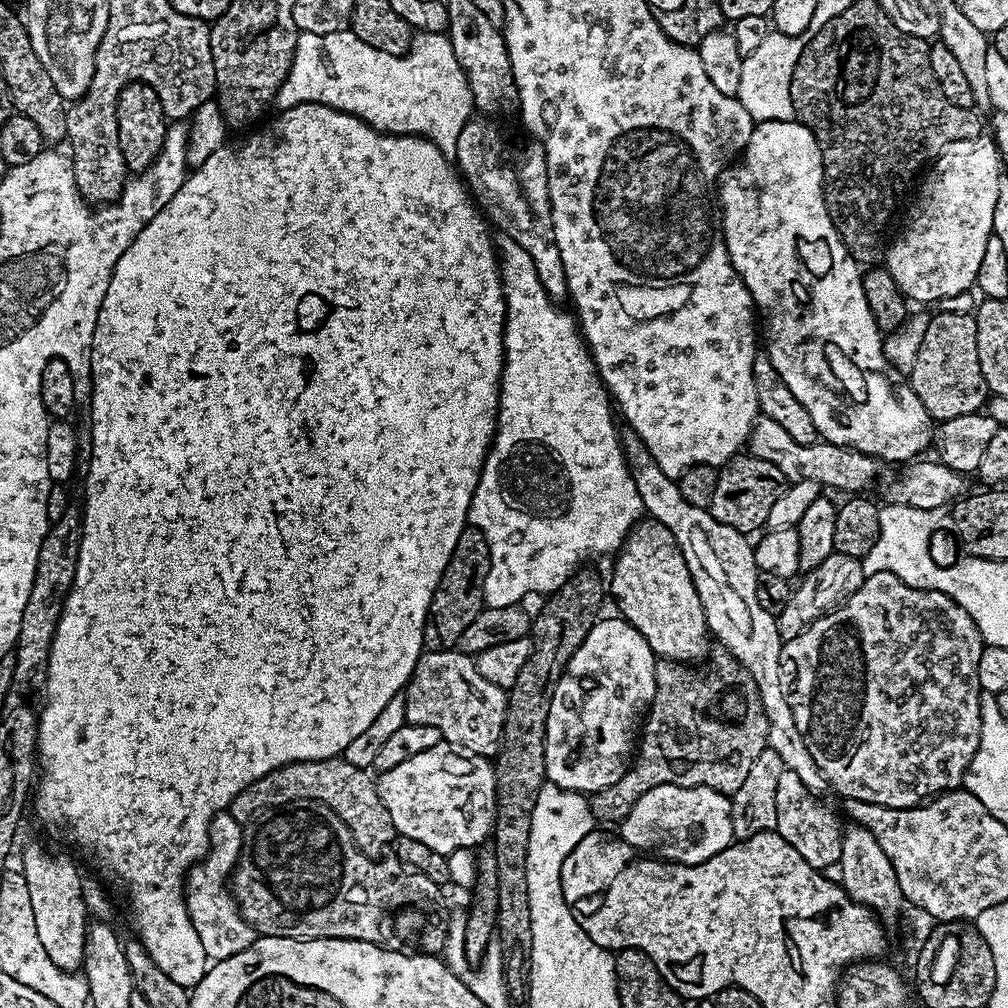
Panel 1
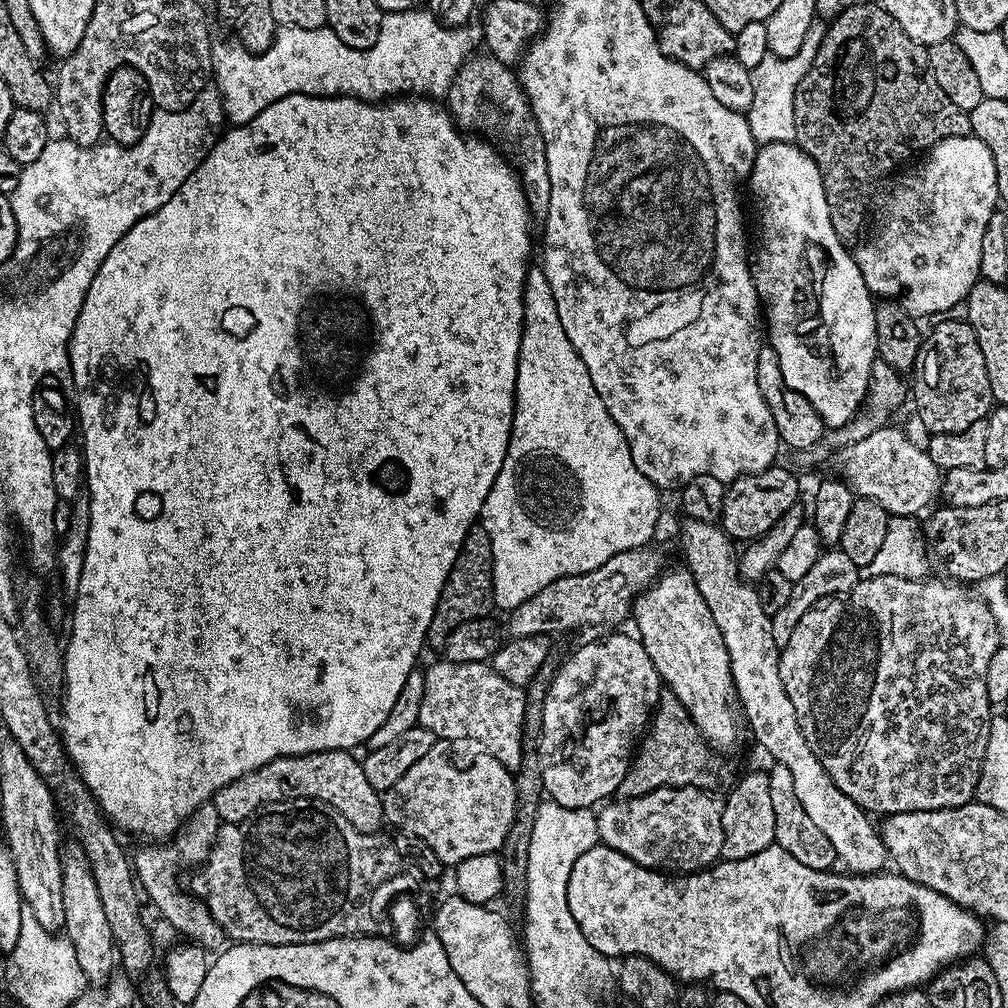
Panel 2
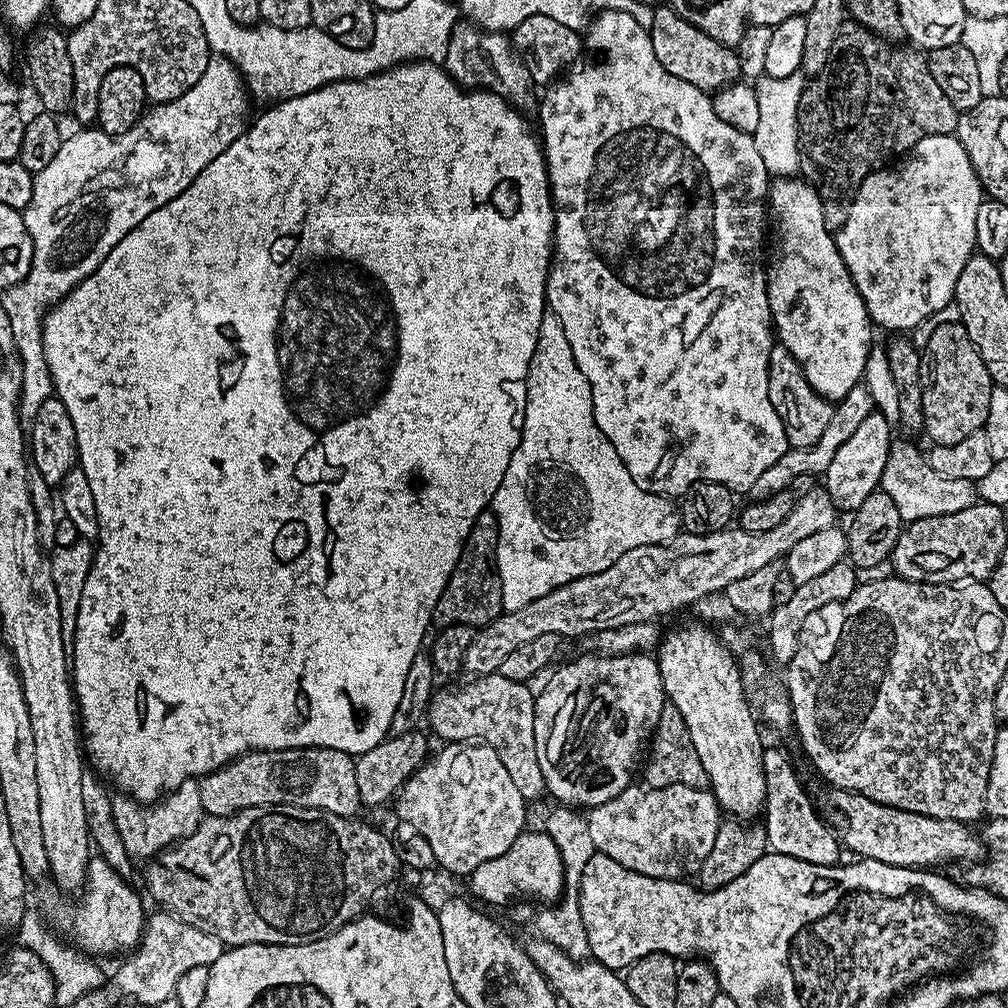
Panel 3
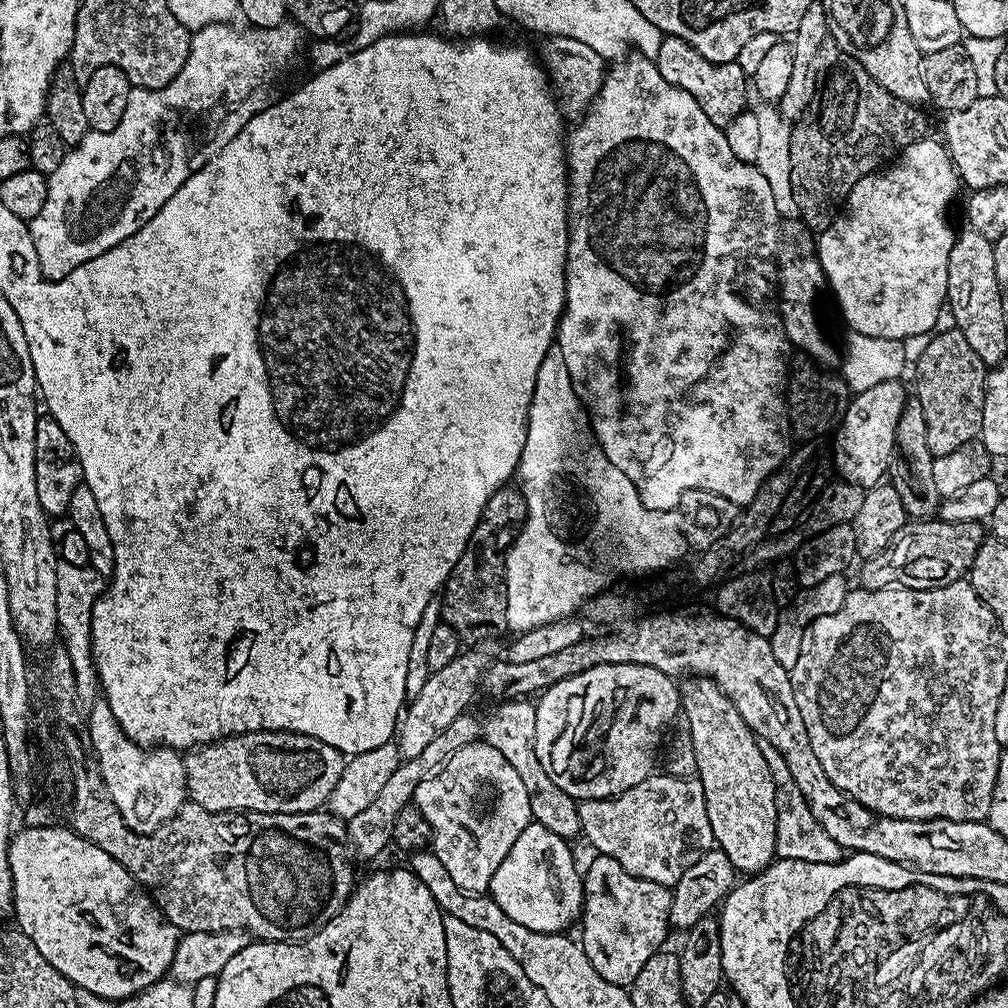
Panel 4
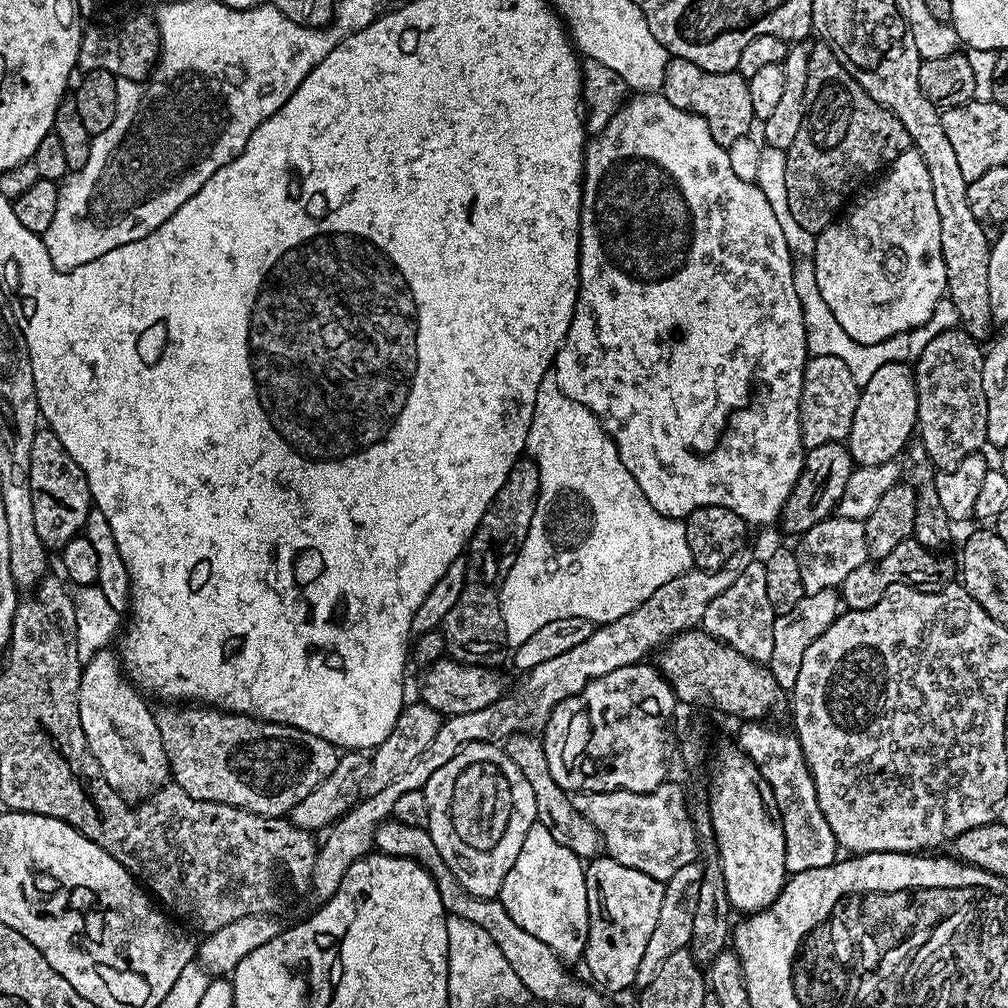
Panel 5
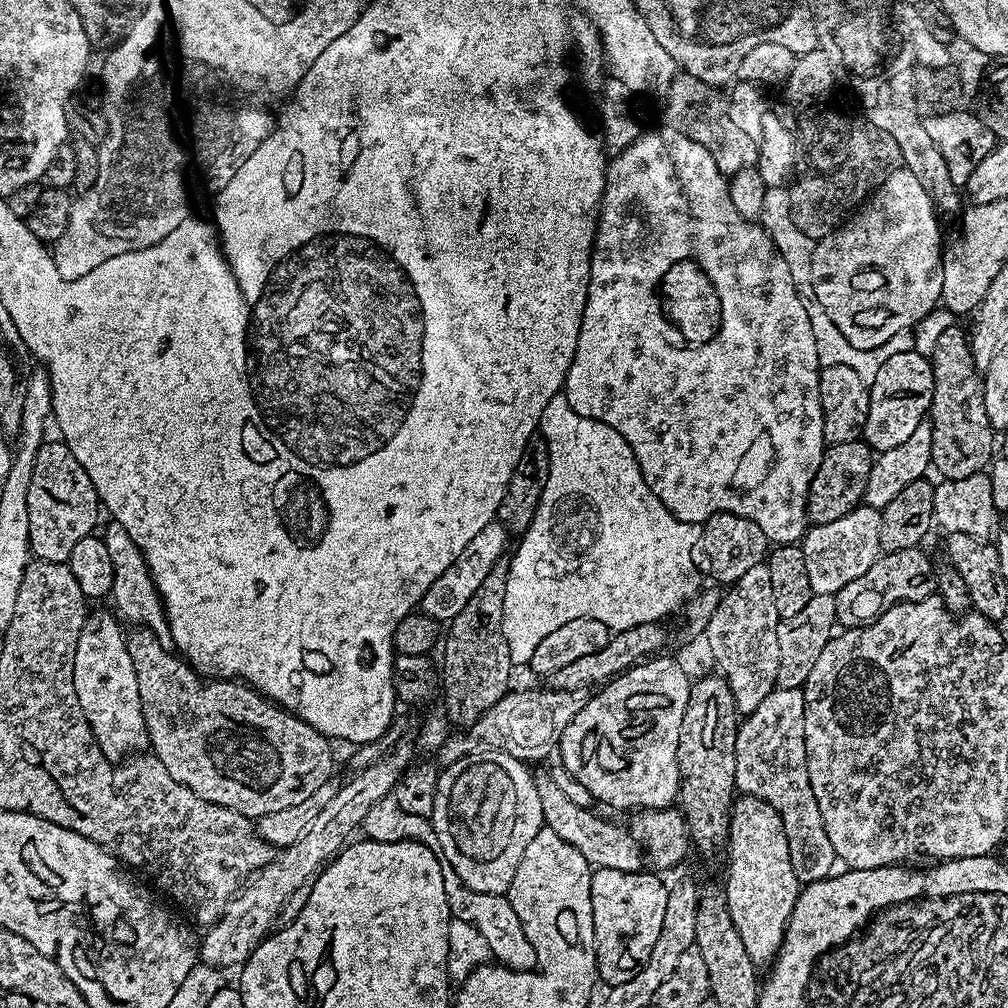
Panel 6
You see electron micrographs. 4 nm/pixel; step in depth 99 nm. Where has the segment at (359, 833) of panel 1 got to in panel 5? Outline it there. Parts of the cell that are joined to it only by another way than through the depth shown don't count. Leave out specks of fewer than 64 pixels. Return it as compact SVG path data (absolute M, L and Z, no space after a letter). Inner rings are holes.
M160 706L164 708L156 708L154 715L156 717L156 725L162 734L162 742L166 750L166 758L168 759L168 770L171 779L182 790L186 790L186 794L190 794L190 798L198 798L199 800L209 800L215 804L229 804L235 808L245 808L247 812L253 812L259 816L274 816L284 818L291 813L294 806L298 806L298 802L302 802L302 798L306 798L306 794L310 794L310 790L314 790L326 778L330 778L330 774L334 770L338 759L338 749L335 744L326 742L322 738L318 738L309 732L303 732L297 728L291 728L288 724L275 724L269 720L257 720L254 716L242 716L238 712L225 712L221 709L211 706Z

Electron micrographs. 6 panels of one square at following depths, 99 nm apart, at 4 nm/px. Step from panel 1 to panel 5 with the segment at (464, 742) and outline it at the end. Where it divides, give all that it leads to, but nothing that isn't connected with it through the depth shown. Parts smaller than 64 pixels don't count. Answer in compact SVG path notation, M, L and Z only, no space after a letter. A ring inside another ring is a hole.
M518 733L506 740L506 751L508 757L522 770L526 782L530 782L530 790L534 790L534 806L539 827L550 830L554 842L558 846L566 846L566 850L570 850L575 856L599 857L602 852L599 831L582 814L574 810L571 795L565 792L562 786L558 786L558 782L554 782L554 774L550 774L550 762L546 762L543 739L536 734Z

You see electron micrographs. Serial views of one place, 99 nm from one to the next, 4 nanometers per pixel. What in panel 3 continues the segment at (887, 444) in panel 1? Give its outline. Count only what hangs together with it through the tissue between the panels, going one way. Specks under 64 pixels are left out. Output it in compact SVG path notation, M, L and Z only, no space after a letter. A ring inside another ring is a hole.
M773 179L766 204L770 209L770 232L776 235L776 241L773 244L771 241L770 259L766 264L768 301L775 335L779 343L784 344L790 354L794 354L798 366L802 366L806 374L806 382L810 382L810 386L814 386L820 396L833 402L845 400L857 391L856 383L859 385L863 381L869 349L874 344L874 325L862 302L862 294L858 294L846 270L846 262L842 262L842 254L838 254L833 233L826 226L820 195L807 180Z

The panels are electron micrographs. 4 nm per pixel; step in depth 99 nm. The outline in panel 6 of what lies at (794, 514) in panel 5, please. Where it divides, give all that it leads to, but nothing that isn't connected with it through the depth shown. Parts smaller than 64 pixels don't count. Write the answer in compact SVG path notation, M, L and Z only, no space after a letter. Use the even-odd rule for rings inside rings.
M860 438L841 444L830 444L823 450L824 457L815 461L808 482L808 493L802 505L803 515L809 525L834 522L834 518L842 518L857 507L863 495L865 478L872 469L874 459L872 450Z

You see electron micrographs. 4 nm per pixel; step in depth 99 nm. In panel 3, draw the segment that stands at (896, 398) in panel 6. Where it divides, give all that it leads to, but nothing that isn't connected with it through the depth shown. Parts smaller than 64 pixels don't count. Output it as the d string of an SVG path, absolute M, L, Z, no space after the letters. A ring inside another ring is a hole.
M873 410L869 416L862 418L858 430L847 440L838 454L830 461L830 466L822 473L822 486L830 494L834 506L841 513L851 514L856 511L872 492L877 491L882 478L882 470L886 470L888 452L894 443L893 425L889 424L882 413Z

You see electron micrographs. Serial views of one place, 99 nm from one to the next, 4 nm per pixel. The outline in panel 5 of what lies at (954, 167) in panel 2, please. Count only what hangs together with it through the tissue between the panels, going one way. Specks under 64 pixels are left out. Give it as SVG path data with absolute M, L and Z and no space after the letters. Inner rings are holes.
M915 147L907 148L898 154L894 163L888 165L883 176L884 180L877 179L875 188L869 190L868 196L861 198L860 204L854 205L852 209L849 207L816 236L816 252L820 263L818 289L842 330L854 342L862 344L880 343L894 335L911 333L912 328L922 327L935 314L940 299L943 301L948 291L946 262L942 258L942 230L938 226L938 206L928 163L924 161L923 154L917 152Z

